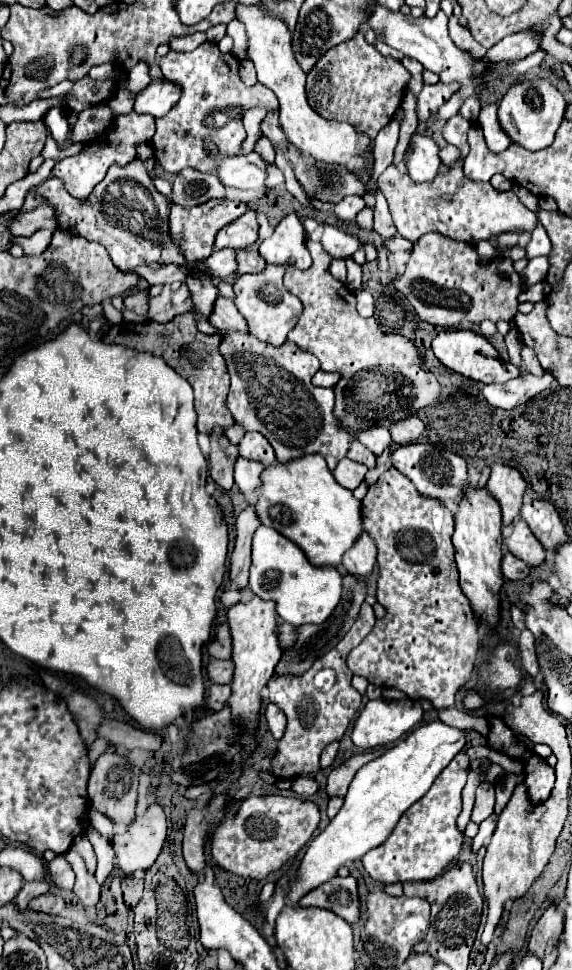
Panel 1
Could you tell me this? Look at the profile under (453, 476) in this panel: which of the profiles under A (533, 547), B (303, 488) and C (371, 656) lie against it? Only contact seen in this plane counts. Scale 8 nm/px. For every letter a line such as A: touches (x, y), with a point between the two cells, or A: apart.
A: apart
B: apart
C: touches (415, 486)

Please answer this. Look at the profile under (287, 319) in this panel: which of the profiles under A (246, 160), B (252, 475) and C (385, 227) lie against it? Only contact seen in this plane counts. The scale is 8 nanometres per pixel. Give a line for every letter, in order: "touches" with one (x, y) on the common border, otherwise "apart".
A: apart
B: apart
C: apart

